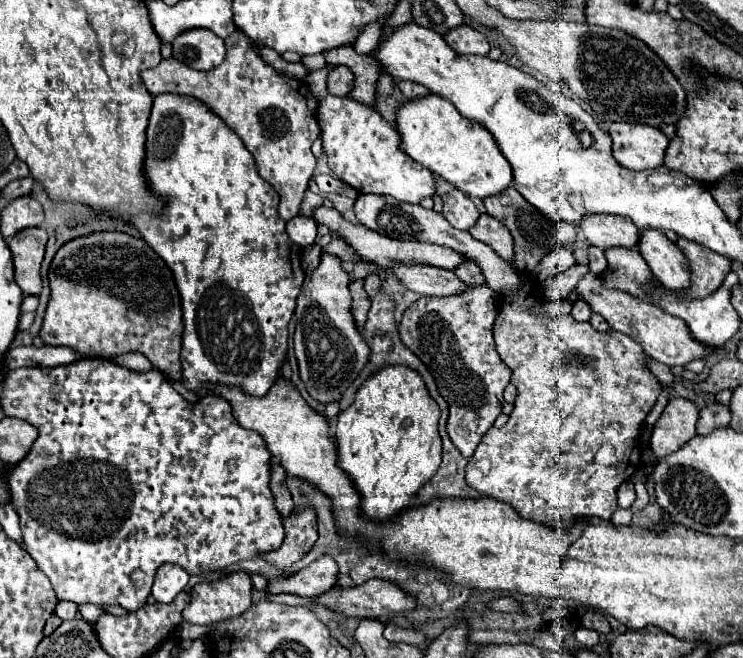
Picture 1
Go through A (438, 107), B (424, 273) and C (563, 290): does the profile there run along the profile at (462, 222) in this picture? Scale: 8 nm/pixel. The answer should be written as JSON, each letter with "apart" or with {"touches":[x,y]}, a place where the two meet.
{"A":{"touches":[463,192]},"B":"apart","C":"apart"}

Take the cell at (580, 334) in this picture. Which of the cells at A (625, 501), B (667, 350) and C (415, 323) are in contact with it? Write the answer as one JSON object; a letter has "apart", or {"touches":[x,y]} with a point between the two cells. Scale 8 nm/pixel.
{"A":{"touches":[617,492]},"B":{"touches":[632,340]},"C":{"touches":[495,344]}}

